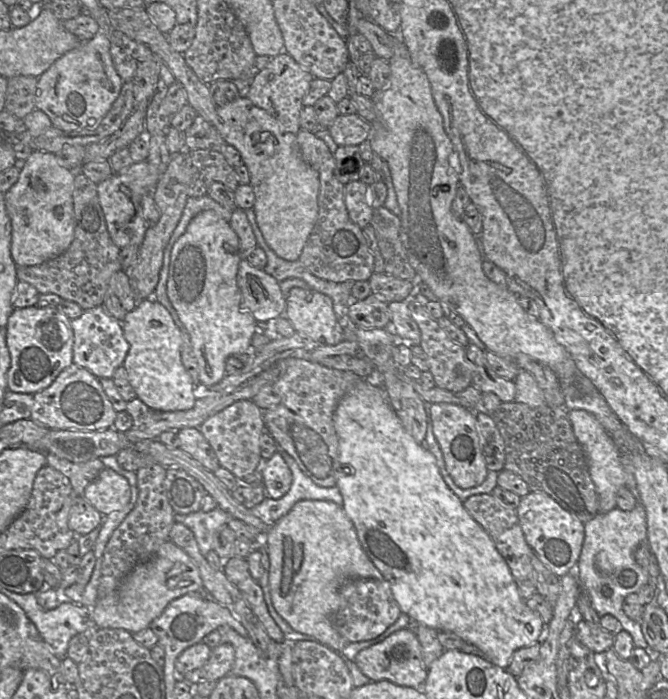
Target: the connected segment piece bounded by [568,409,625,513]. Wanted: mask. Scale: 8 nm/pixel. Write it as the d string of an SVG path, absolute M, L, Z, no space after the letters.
M582 409L569 410L568 416L575 437L583 449L590 477L596 488L599 513L609 512L616 508L617 493L622 487L625 487L625 473L620 463L617 446L598 419L591 413Z

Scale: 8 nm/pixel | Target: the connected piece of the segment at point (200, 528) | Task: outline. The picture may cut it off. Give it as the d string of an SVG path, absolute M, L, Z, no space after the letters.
M217 506L210 512L197 511L188 515L174 514L176 522L187 526L194 534L201 554L205 557L213 549L214 535L218 528L234 517Z

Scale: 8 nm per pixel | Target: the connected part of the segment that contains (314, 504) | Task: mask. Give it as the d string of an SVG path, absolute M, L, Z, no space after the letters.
M326 500L298 501L268 529L263 540L270 558L270 596L277 613L296 632L311 636L332 651L342 653L349 642L337 632L332 622L338 608L340 586L350 579L384 580L361 546L356 529L342 506Z

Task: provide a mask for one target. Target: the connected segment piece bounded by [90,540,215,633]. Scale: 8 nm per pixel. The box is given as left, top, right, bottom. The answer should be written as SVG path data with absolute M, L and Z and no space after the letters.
M167 540L149 561L137 565L127 574L115 592L96 601L90 609L92 626L136 633L148 628L171 601L194 592L204 599L215 600L204 590L200 572L192 559L171 540Z

